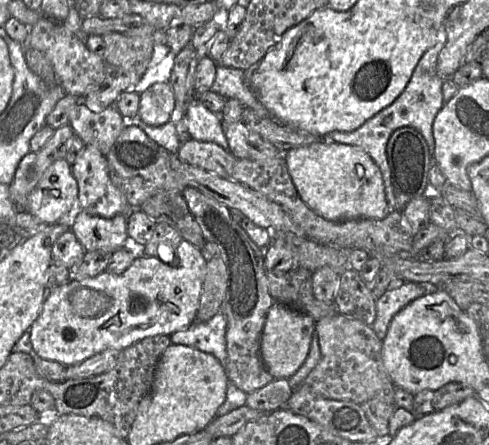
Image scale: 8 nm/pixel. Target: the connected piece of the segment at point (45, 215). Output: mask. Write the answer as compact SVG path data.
M65 159L53 162L31 192L27 211L47 224L56 224L78 203L78 184Z

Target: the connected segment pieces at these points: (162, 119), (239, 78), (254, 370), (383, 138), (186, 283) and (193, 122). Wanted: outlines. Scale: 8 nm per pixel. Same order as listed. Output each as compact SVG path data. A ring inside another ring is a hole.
M155 83L140 94L138 118L147 125L161 126L171 120L176 107L169 83Z
M222 65L217 66L216 77L211 90L227 99L236 99L241 104L252 107L261 116L271 115L256 99L247 85L244 70Z
M191 186L185 187L181 194L205 239L216 245L219 257L226 266L227 290L221 307L227 319L226 373L231 383L246 394L252 393L274 380L261 356L264 324L269 309L276 303L268 289L267 272L264 266L265 251L250 239L239 222L233 218L228 206Z
M441 27L436 37L436 42L428 48L418 61L409 82L403 92L387 107L380 110L373 117L368 119L354 131L341 132L333 131L327 136L328 141L333 141L341 144L358 146L367 152L380 168L384 185L387 203L390 209L395 209L395 195L392 186L391 171L388 165L386 156L386 145L391 134L402 127L413 127L418 130L425 139L429 152L434 159L434 137L432 124L435 116L444 105L442 96L442 79L438 75L438 56L446 41L446 33L444 27Z
M181 241L172 254L172 262L152 256L134 259L132 264L122 274L115 275L107 270L93 278L71 279L67 284L54 287L45 299L42 311L28 330L33 352L42 359L56 361L65 366L73 366L105 350L119 350L156 335L168 335L183 330L195 322L203 280L207 270L208 257L203 250L188 241ZM88 288L104 292L111 299L110 307L99 317L83 317L78 315L70 298L74 291ZM116 293L122 293L123 301L115 303Z
M194 99L190 101L182 121L191 138L213 142L225 150L229 149L219 114L213 113L202 103Z

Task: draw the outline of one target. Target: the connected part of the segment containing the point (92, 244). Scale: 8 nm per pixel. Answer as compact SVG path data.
M81 210L70 230L86 251L101 250L112 254L128 240L127 217L124 215L104 219Z

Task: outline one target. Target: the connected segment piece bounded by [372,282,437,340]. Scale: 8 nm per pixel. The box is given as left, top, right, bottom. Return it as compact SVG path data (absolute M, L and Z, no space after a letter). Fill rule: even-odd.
M404 282L401 287L387 290L376 300L376 318L372 325L381 340L385 337L392 318L415 299L437 290L432 284Z

